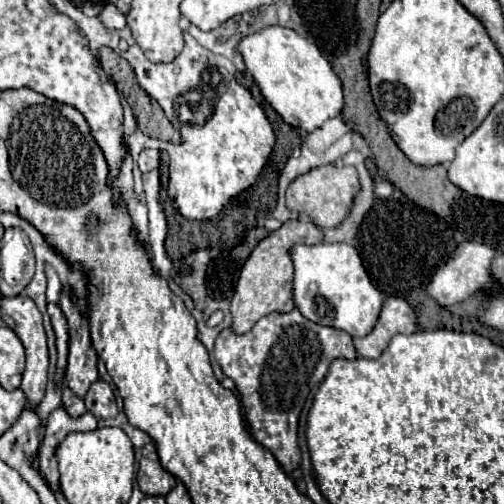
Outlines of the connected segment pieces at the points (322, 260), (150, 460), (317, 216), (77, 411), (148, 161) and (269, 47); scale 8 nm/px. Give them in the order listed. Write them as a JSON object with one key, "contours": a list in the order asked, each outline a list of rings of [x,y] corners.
{"contours":[[[[295,245],[291,249],[291,257],[295,265],[295,307],[301,311],[303,317],[319,325],[343,329],[353,337],[363,337],[373,331],[383,307],[383,293],[373,283],[369,283],[369,275],[353,245]]],[[[147,443],[143,447],[137,483],[145,495],[167,495],[175,485],[175,477],[161,467],[153,443]]],[[[323,165],[317,169],[311,169],[309,173],[297,177],[289,189],[287,189],[287,207],[291,211],[299,211],[307,215],[317,227],[329,229],[339,227],[351,213],[355,195],[359,193],[359,175],[355,167],[347,165]]],[[[63,387],[61,393],[63,393],[63,405],[65,405],[65,409],[69,411],[71,417],[81,417],[87,411],[83,399],[77,397],[69,387]]],[[[147,149],[139,155],[139,169],[141,173],[149,173],[159,167],[159,151],[157,149]]],[[[265,27],[259,33],[247,35],[245,39],[241,39],[241,43],[237,45],[239,53],[245,59],[247,71],[253,75],[255,83],[259,85],[263,97],[267,99],[267,103],[293,127],[303,129],[303,131],[315,131],[319,129],[327,119],[339,117],[341,109],[343,109],[343,91],[341,91],[341,81],[335,75],[335,71],[331,69],[329,61],[321,55],[319,47],[315,43],[309,43],[305,37],[301,37],[299,33],[295,33],[293,29],[287,27]]]]}

